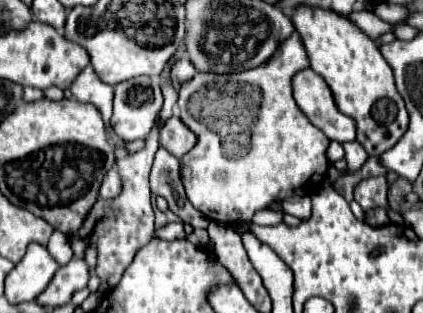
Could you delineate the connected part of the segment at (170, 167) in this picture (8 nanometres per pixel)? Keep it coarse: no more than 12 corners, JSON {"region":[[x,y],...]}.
{"region":[[158,148],[150,188],[194,228],[210,220],[186,198],[180,160]]}

